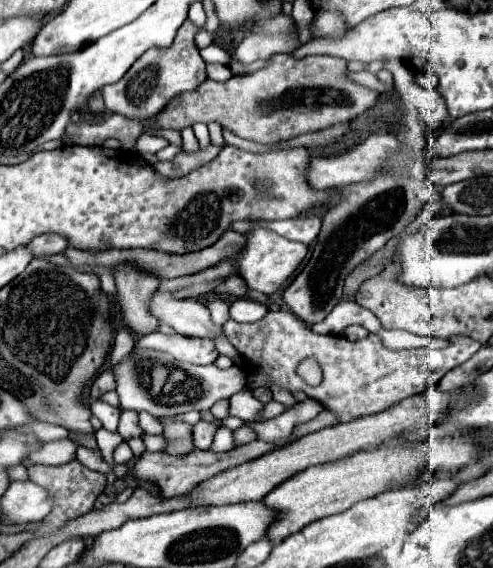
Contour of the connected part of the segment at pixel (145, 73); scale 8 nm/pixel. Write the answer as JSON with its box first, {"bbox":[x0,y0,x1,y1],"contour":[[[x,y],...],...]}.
{"bbox":[102,20,206,120],"contour":[[[186,20],[180,26],[172,46],[150,48],[148,52],[144,52],[144,56],[140,56],[140,60],[136,60],[136,64],[132,64],[132,68],[116,84],[102,88],[106,108],[128,118],[144,120],[160,112],[172,96],[198,88],[198,84],[206,80],[206,62],[198,54],[198,46],[194,42],[196,34],[198,34],[196,24]]]}

